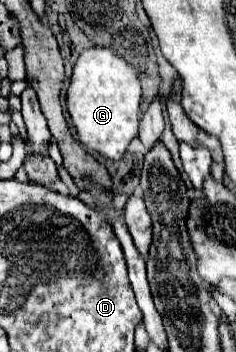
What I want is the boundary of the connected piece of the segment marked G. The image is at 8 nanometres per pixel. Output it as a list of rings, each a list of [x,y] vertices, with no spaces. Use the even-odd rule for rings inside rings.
[[[105,47],[85,49],[75,61],[65,101],[81,143],[107,159],[121,159],[139,131],[141,85],[135,71]]]

